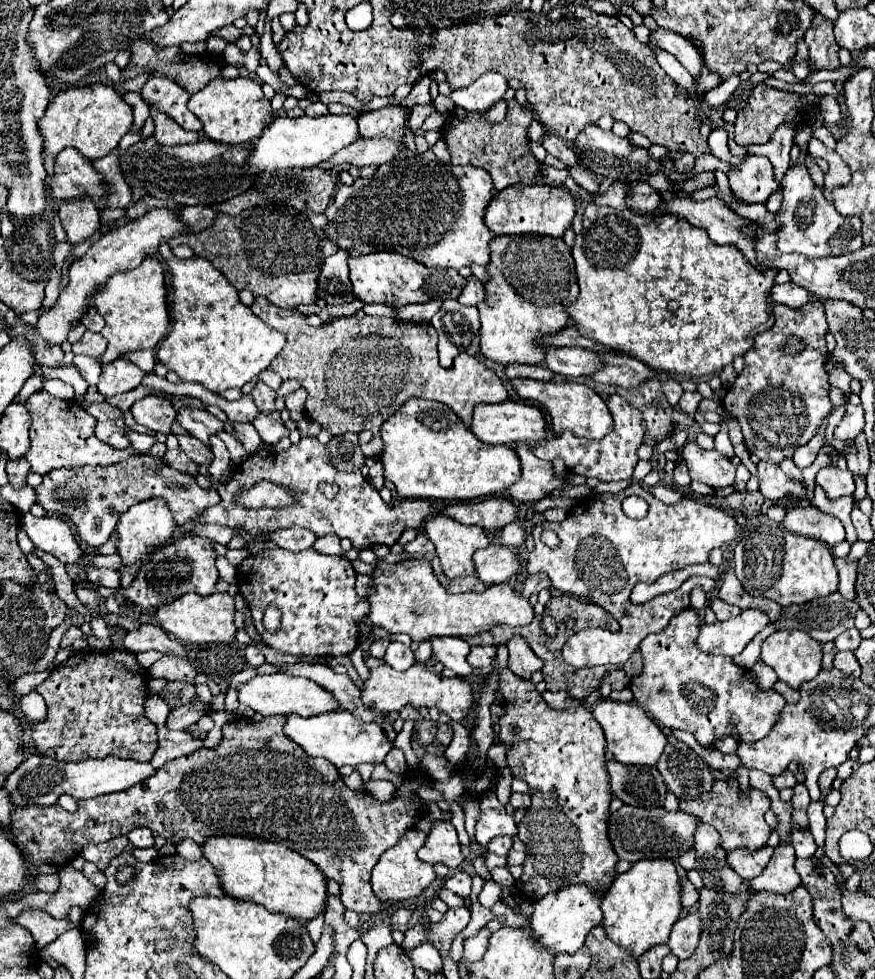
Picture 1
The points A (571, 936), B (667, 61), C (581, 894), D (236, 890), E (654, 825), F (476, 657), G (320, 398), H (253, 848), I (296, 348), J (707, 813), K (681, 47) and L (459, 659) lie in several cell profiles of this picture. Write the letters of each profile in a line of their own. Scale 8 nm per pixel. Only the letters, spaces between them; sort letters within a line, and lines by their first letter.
A C
B
D H
E
F
G I
J
K
L

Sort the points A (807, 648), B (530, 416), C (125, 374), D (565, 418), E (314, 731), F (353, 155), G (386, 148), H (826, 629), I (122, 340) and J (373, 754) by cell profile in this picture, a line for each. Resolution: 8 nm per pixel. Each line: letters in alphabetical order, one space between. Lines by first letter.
A
B
C
D
E J
F G
H
I

